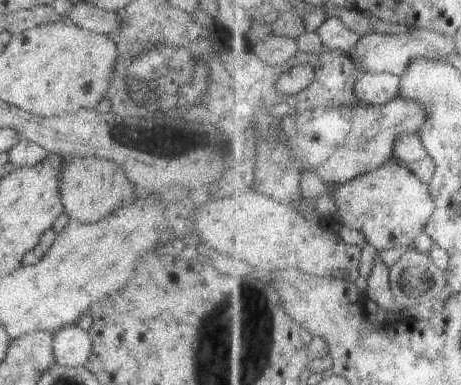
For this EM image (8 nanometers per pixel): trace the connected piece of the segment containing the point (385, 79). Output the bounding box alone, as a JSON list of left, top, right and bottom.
[355,73,402,105]

